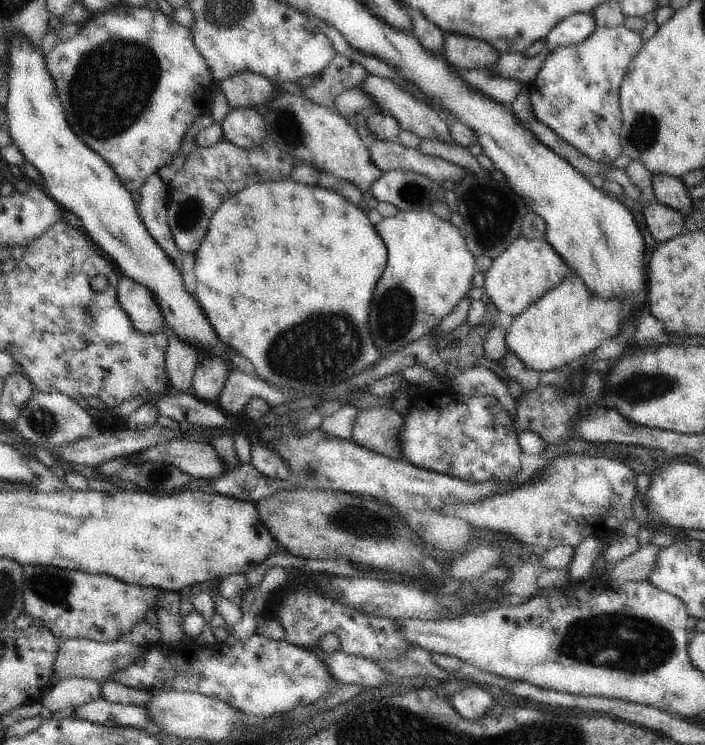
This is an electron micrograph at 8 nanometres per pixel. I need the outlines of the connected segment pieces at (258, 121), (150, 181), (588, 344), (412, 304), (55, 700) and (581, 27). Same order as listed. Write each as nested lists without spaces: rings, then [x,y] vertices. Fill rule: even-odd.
[[[252,107],[230,110],[221,127],[228,142],[250,150],[260,147],[270,131],[264,117]]]
[[[156,173],[147,178],[146,184],[140,188],[139,194],[140,201],[137,204],[137,211],[141,216],[141,221],[146,225],[150,236],[180,269],[183,254],[177,249],[167,221],[168,185]]]
[[[574,274],[517,316],[505,334],[505,346],[532,370],[562,370],[583,361],[621,329],[619,299],[599,299]]]
[[[399,211],[394,217],[384,218],[376,226],[387,248],[387,266],[380,278],[372,306],[370,306],[370,332],[373,342],[382,353],[390,356],[436,328],[454,308],[468,295],[474,276],[476,257],[468,248],[462,231],[452,223],[443,221],[432,212]]]
[[[72,677],[62,679],[47,691],[40,703],[54,712],[64,708],[76,708],[100,699],[101,684],[94,679]]]
[[[578,13],[565,18],[547,36],[545,45],[550,53],[565,46],[576,46],[588,40],[595,29],[592,13]]]

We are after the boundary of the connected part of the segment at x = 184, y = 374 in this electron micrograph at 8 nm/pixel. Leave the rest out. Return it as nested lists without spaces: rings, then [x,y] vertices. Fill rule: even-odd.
[[[169,333],[165,363],[169,376],[170,391],[188,393],[192,391],[193,374],[200,359],[198,350]]]

